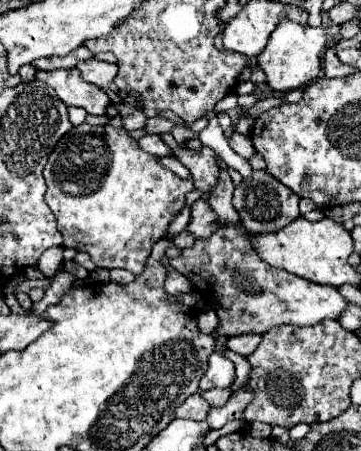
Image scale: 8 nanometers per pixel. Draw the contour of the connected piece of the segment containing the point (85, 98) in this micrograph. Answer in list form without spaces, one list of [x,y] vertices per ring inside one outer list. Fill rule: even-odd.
[[[57,69],[57,71],[37,71],[37,79],[45,81],[57,91],[57,97],[65,105],[83,107],[91,115],[103,115],[109,105],[109,97],[99,87],[83,81],[79,69]]]

